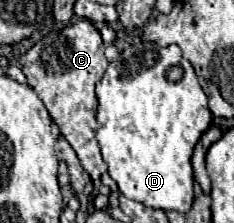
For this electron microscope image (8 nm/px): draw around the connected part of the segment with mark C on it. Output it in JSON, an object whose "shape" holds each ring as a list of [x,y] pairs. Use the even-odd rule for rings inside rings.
{"shape":[[[77,20],[65,26],[61,32],[49,32],[19,58],[21,70],[27,76],[27,84],[39,94],[63,138],[75,150],[83,170],[93,180],[101,178],[107,172],[107,164],[101,158],[101,150],[95,140],[95,84],[103,78],[109,64],[103,50],[105,44],[99,30],[89,20]]]}

